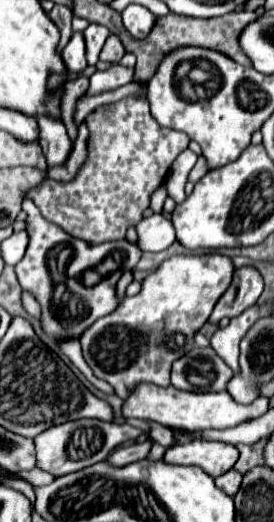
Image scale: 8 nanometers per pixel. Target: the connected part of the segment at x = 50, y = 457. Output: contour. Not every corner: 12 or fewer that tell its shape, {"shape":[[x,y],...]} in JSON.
{"shape":[[99,419],[53,425],[33,439],[53,477],[105,461],[141,429]]}

